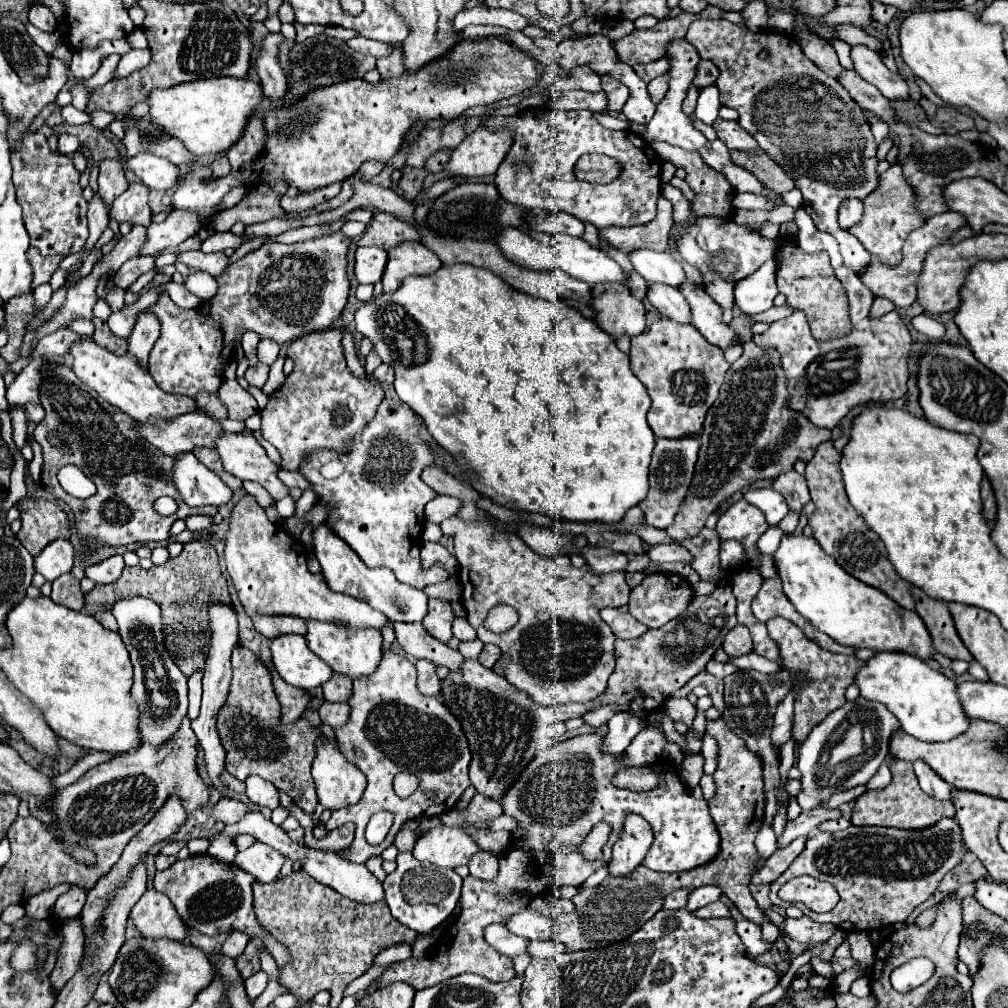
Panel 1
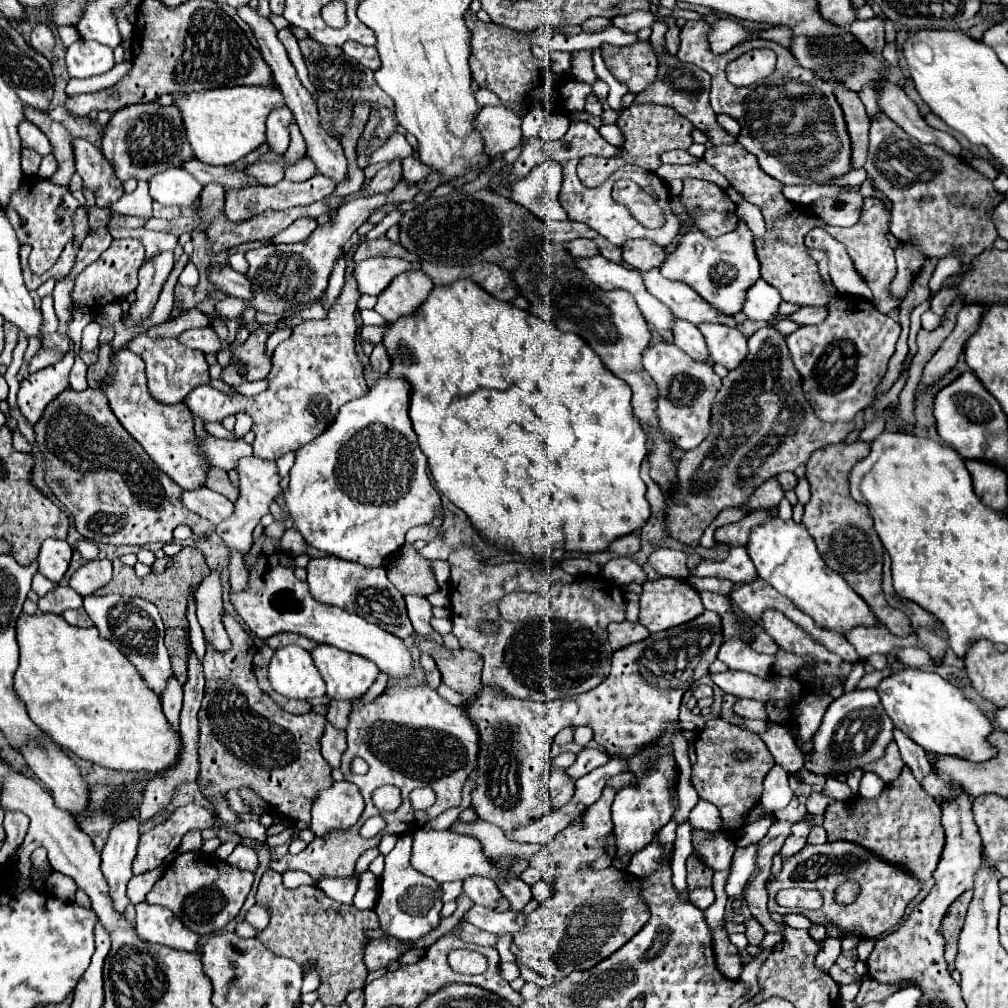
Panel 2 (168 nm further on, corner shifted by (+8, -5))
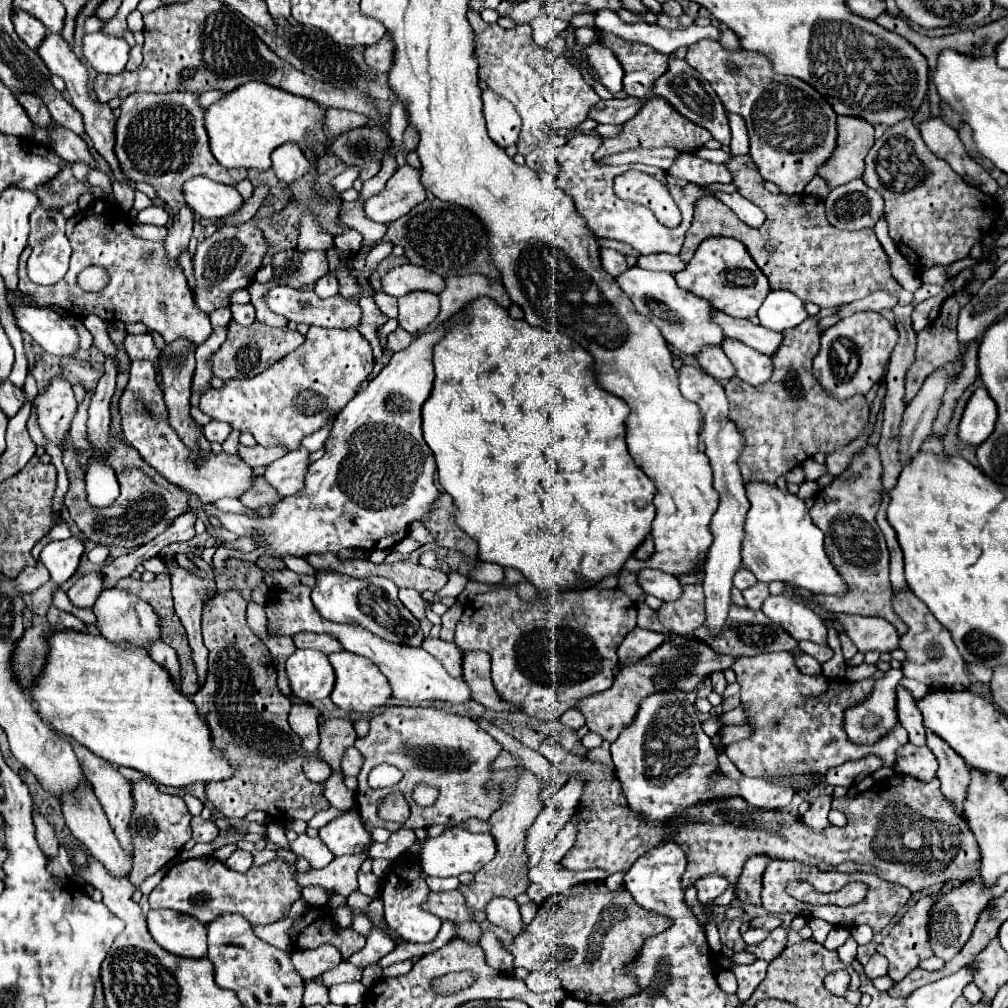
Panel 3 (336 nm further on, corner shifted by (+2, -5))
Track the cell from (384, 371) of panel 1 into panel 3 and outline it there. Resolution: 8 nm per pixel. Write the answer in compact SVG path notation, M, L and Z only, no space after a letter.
M398 325L398 327L396 327L396 331L388 335L388 349L392 349L392 351L406 349L406 347L412 343L412 339L414 339L414 337L412 337L410 333L406 333L406 331Z

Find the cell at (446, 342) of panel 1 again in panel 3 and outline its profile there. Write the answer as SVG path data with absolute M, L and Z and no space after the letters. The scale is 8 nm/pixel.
M488 297L472 301L468 309L472 321L454 325L446 333L446 337L434 347L436 379L434 389L422 407L424 441L436 457L440 485L454 499L456 525L478 543L480 561L518 569L524 575L524 579L538 589L542 597L558 595L564 591L582 591L600 583L608 575L618 575L628 557L632 557L638 545L642 545L644 539L650 535L652 521L656 517L656 507L652 499L658 493L654 481L650 481L650 477L634 463L626 449L624 421L630 413L628 405L596 385L594 371L590 369L592 355L580 345L576 345L572 339L568 343L566 335L532 327L524 319L516 321L508 315L506 309L502 309Z

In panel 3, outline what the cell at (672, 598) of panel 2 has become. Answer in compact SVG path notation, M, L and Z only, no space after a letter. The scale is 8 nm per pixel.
M684 585L684 593L678 601L664 603L658 611L662 625L678 635L688 635L704 625L704 591L702 585Z

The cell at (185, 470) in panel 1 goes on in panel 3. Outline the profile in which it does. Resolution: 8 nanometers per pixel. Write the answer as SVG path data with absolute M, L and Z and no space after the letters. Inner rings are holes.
M458 311L450 319L442 321L434 331L416 337L406 349L394 353L390 363L380 371L380 375L374 377L368 383L368 387L360 389L350 403L346 403L346 409L338 413L334 421L334 429L328 441L324 443L326 455L310 465L306 475L306 487L300 493L282 499L276 507L272 507L272 513L264 519L238 515L238 513L224 513L208 503L204 505L206 513L216 515L224 529L240 537L260 535L262 541L260 545L256 545L256 549L260 547L266 549L260 557L274 557L274 559L284 559L288 555L308 557L312 553L338 553L342 549L374 551L374 549L390 549L396 543L400 543L408 535L408 525L416 519L422 519L430 511L430 505L438 499L438 487L432 481L436 465L430 447L422 439L420 409L432 391L434 345L448 333L454 321L466 323L468 317L464 311ZM386 405L396 405L396 413L388 411Z

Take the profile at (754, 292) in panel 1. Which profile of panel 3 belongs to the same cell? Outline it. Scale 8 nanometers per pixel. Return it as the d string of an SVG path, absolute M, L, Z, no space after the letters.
M770 291L758 309L760 325L780 333L800 325L806 321L806 317L808 313L804 309L804 303L790 291Z

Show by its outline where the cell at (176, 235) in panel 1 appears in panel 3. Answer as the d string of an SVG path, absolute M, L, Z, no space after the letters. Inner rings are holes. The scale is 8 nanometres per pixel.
M110 201L94 203L92 207L78 211L68 219L68 241L72 245L72 261L66 277L56 285L34 285L26 275L26 261L32 253L26 247L20 255L20 285L18 291L24 297L30 297L36 305L56 305L66 309L76 317L98 315L102 321L122 321L122 323L144 323L146 327L158 331L166 341L174 341L178 337L186 337L192 343L202 343L210 333L210 319L198 311L192 301L192 293L188 289L186 275L182 267L174 261L168 263L166 249L162 243L140 239L130 229L130 219L124 211ZM152 255L152 259L150 259ZM98 265L108 269L110 283L100 293L88 293L78 287L76 277L84 267Z

